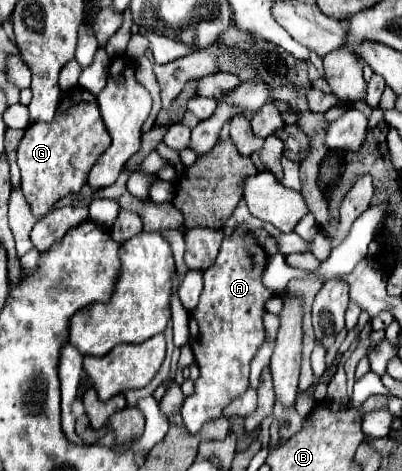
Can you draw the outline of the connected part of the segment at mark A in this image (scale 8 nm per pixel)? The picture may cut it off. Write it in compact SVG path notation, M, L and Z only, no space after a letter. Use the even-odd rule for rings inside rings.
M239 225L223 239L213 269L205 271L205 287L199 305L189 313L189 345L195 353L195 363L199 365L195 391L185 399L180 409L189 433L199 433L205 423L223 417L223 409L247 389L249 363L265 341L265 305L275 297L273 291L263 283L265 267L265 249L245 225Z

